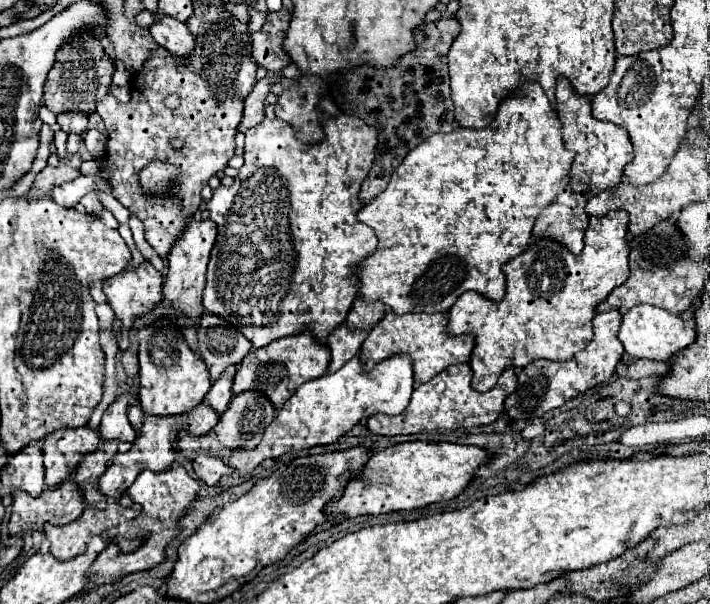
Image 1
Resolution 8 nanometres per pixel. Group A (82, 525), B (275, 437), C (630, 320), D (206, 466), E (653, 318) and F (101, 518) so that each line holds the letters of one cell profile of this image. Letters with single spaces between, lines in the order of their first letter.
A F
B
C E
D

